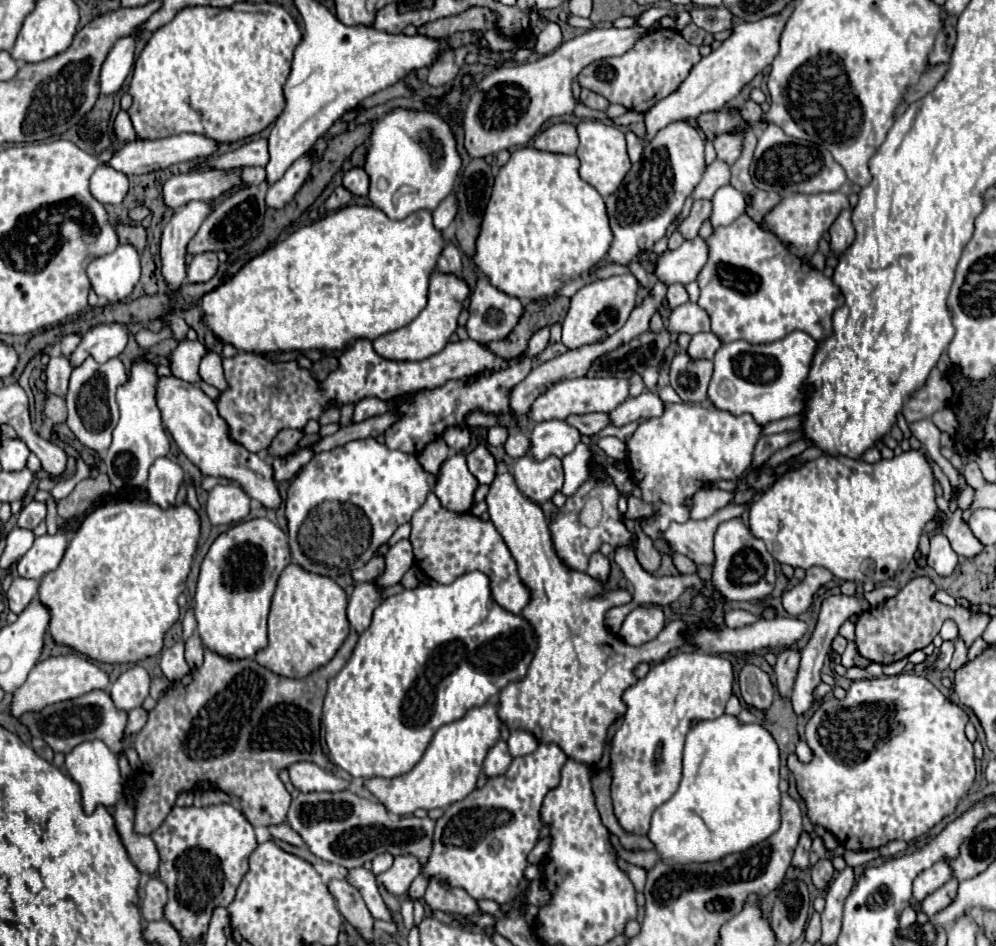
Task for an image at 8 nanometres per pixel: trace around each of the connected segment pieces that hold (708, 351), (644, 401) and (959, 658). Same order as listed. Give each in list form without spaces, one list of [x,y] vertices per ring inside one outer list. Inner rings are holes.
[[[700,332],[700,334],[694,334],[692,336],[692,342],[688,346],[688,354],[694,358],[694,360],[700,360],[700,358],[708,358],[712,360],[716,350],[720,348],[720,340],[716,338],[716,334],[712,332]]]
[[[642,392],[636,398],[628,398],[624,404],[618,404],[612,412],[608,412],[612,426],[624,426],[636,420],[646,420],[660,416],[664,410],[664,402],[656,392]]]
[[[958,637],[954,641],[954,646],[955,651],[952,656],[952,662],[950,662],[950,665],[948,666],[950,670],[958,670],[960,666],[964,666],[964,664],[967,662],[968,648],[966,648],[964,641]]]

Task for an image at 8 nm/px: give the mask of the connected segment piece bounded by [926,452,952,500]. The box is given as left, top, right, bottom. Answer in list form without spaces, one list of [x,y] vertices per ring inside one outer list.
[[[926,452],[926,457],[928,460],[930,460],[930,464],[932,464],[932,470],[934,477],[937,479],[937,481],[940,483],[942,489],[943,489],[943,496],[946,498],[946,500],[950,500],[952,498],[952,488],[950,488],[950,482],[946,475],[942,472],[940,467],[930,458],[928,453]]]

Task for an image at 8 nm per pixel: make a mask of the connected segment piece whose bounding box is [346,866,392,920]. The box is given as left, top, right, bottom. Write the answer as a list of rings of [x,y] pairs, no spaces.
[[[360,866],[360,868],[350,868],[348,870],[348,876],[346,880],[362,894],[370,914],[374,918],[380,918],[380,920],[392,920],[392,914],[390,910],[386,908],[386,904],[382,902],[382,896],[380,896],[380,890],[378,890],[378,882],[376,882],[376,876],[372,870]]]

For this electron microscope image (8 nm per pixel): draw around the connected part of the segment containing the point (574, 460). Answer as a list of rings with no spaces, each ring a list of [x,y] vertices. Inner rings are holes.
[[[580,442],[572,454],[562,458],[562,464],[564,464],[564,486],[562,486],[562,492],[566,496],[572,496],[588,480],[590,454],[592,454],[590,446]]]

